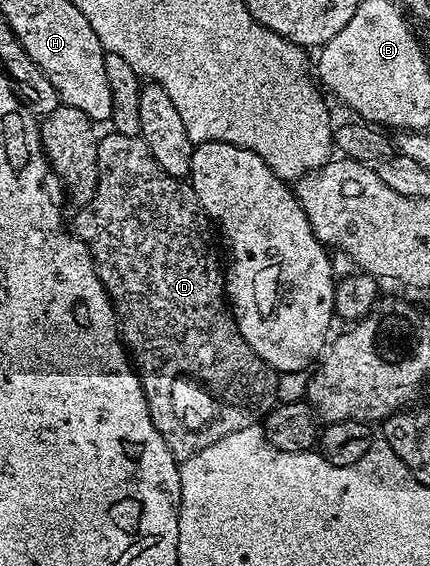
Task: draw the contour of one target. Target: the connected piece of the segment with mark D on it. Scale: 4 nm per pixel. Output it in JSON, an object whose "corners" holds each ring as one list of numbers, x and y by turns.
{"corners":[[116,131,102,136,97,143,97,182,95,183,95,195,87,204,76,210,71,221,71,229,75,236,83,242,91,259,95,263,95,271,103,283,109,302,113,304,113,314,117,316,117,332,121,335,121,344,125,346,130,358,132,368,141,381,143,395,147,401,149,414,159,431,163,435,163,443,172,451,174,458,184,459,203,451,203,447,211,447,224,437,233,437,244,429,249,429,253,424,260,422,270,412,273,400,277,397,277,381,274,370,255,351,251,351,249,344,243,339,243,335,237,330,237,323,233,319,230,306,227,304,225,291,225,274,223,265,217,262,217,253,209,242,209,228,211,222,201,211,201,204,197,202,197,196,193,186,184,180,167,175,159,163,151,155,144,139,123,135]]}

